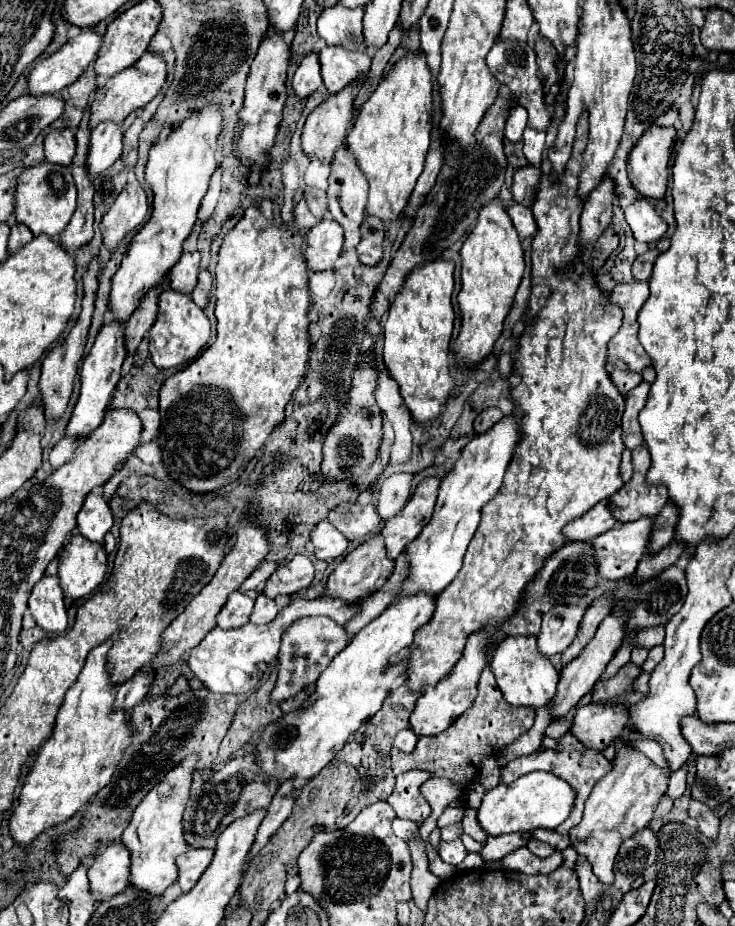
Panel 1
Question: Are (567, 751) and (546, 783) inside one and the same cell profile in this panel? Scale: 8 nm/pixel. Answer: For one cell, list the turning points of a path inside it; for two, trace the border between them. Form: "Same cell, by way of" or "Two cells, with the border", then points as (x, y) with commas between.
Two cells, with the border (507, 784), (511, 784), (520, 776), (528, 774), (528, 772), (546, 771), (552, 773), (568, 782), (576, 791), (575, 808), (572, 810), (571, 815)

